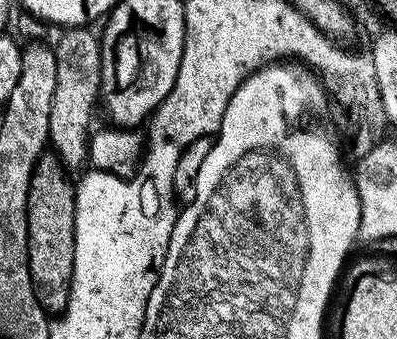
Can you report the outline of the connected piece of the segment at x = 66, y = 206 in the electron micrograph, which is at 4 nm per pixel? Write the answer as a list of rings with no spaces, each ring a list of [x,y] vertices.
[[[43,152],[28,184],[28,268],[36,300],[50,316],[61,315],[66,309],[76,260],[76,186],[69,177],[57,154]]]

